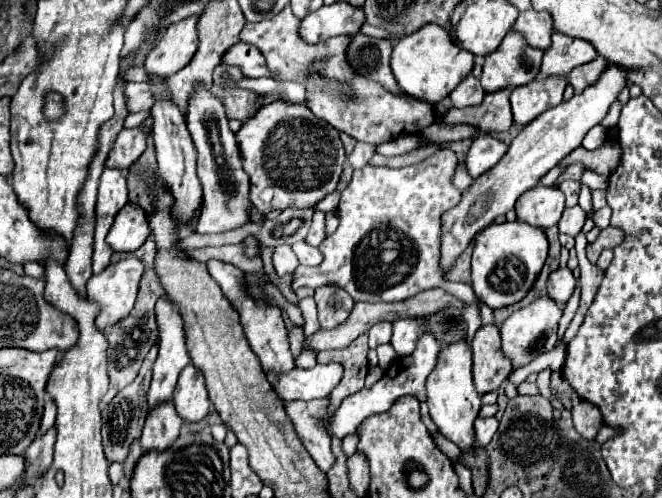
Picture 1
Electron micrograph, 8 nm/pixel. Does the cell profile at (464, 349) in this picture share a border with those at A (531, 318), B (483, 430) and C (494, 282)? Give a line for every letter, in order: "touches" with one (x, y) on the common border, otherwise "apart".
A: apart
B: touches (474, 431)
C: apart

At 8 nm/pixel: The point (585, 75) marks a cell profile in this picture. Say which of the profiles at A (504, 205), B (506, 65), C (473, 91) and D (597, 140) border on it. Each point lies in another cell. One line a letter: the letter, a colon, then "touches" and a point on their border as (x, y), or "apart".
A: touches (596, 81)
B: apart
C: apart
D: apart

